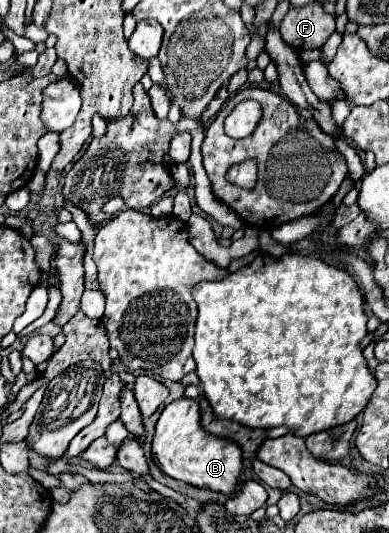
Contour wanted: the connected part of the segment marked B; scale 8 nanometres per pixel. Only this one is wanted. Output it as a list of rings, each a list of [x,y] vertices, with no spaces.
[[[177,399],[169,403],[157,421],[153,437],[153,455],[159,469],[183,483],[199,489],[211,489],[227,497],[235,495],[239,487],[239,475],[243,469],[241,447],[229,439],[213,437],[199,425],[199,403],[195,399]]]

